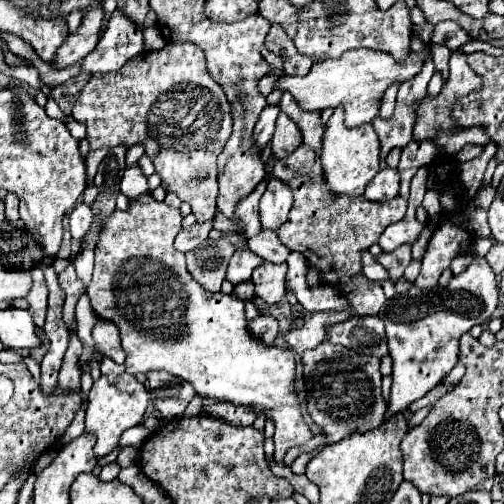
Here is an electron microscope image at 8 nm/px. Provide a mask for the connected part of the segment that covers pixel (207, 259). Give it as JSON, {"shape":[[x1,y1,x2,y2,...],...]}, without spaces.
{"shape":[[214,241,206,251,188,251,186,263,190,275,208,291,220,291,222,281,226,279,226,265,234,253,234,247,228,241]]}

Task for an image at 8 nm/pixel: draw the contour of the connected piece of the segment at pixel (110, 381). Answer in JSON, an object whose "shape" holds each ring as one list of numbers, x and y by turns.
{"shape":[[104,357,100,369,102,369,102,375,92,385,92,389,88,393,86,431,96,439,94,453,98,457,104,457,118,445,118,437,126,429,130,429,130,427,134,427,134,425,138,425,142,421,146,405,148,405,148,391,146,391,146,387,142,383,136,381,134,375,128,375,124,371,124,365,118,365,108,357]]}

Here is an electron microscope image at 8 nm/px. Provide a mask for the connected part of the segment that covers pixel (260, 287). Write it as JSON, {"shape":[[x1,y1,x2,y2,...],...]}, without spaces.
{"shape":[[262,263,252,273,252,283,256,287,256,295,262,297,268,305,280,303,286,295,286,273,288,263]]}

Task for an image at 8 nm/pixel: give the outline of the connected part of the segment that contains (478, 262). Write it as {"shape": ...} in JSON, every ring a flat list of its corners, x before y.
{"shape":[[474,257,468,271,456,275,446,291,440,287,418,289,388,299,378,317,382,317,386,325,388,337,388,353,392,357,392,391,386,417,394,413,404,413,406,407,424,397,430,389,434,389,444,375,458,361,458,339,462,333,470,331,474,325,486,323,498,303,498,287,494,279,494,271,486,263,484,257]]}

